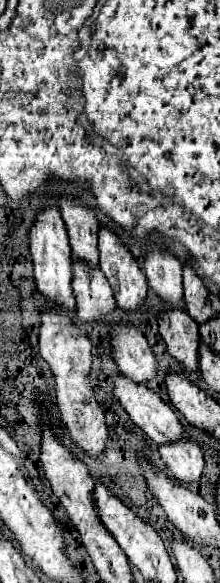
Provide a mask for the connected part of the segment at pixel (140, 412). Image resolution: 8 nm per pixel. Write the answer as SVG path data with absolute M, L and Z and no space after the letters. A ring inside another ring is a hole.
M117 374L113 378L113 384L113 394L119 404L153 442L165 444L183 436L183 426L177 414L151 388L133 382L125 374Z

